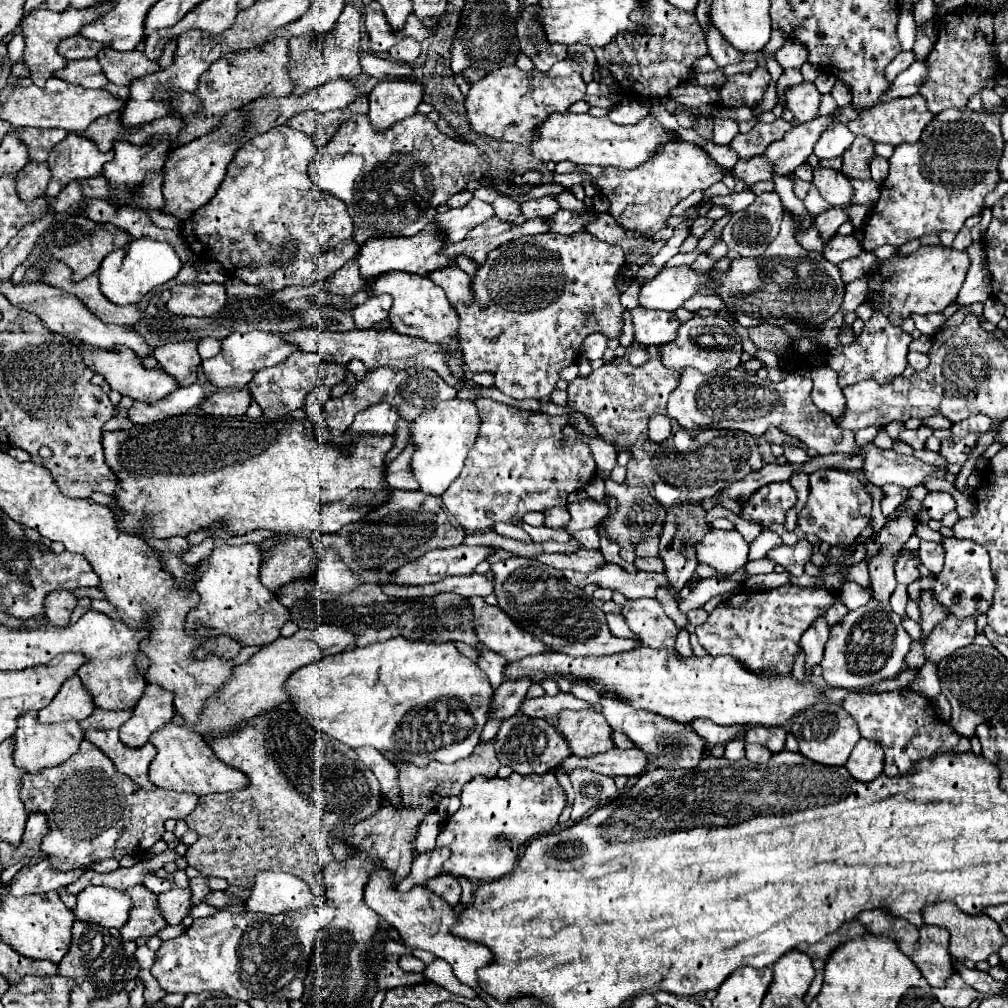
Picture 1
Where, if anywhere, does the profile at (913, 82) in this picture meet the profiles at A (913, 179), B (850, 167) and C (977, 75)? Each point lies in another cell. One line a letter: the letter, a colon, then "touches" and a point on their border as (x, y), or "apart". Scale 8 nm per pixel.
A: apart
B: apart
C: touches (927, 76)

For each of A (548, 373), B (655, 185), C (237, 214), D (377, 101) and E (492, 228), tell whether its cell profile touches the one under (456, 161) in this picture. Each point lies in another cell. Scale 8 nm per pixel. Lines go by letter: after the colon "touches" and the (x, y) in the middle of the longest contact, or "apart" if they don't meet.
A: apart
B: apart
C: touches (332, 195)
D: touches (388, 127)
E: apart

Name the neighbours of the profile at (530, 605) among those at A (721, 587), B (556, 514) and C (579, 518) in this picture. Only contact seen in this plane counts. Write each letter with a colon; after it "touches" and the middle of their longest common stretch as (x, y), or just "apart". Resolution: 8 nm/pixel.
A: apart
B: apart
C: apart

